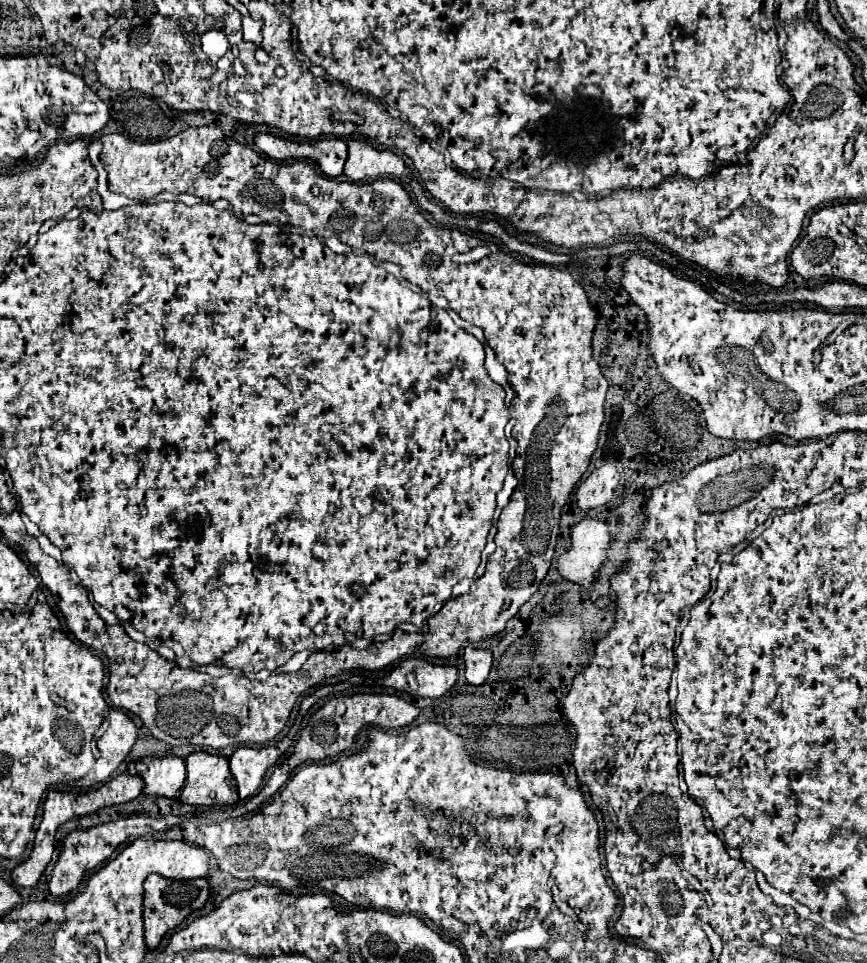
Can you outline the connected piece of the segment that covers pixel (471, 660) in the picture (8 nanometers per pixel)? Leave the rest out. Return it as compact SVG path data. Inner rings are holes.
M468 645L464 649L464 665L466 665L466 681L470 685L482 685L492 667L492 653Z

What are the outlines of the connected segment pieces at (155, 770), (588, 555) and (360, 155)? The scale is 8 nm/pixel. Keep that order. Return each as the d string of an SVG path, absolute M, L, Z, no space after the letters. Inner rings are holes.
M146 757L142 763L148 767L148 771L142 775L146 787L144 795L156 795L156 797L168 797L174 799L180 795L180 789L184 787L186 779L186 763L180 757Z
M586 517L572 529L572 547L560 555L558 573L580 585L592 587L596 581L596 573L606 561L606 553L610 549L610 531L602 521Z
M348 141L348 161L344 173L350 181L372 181L378 177L406 179L410 171L406 169L402 157L392 151L376 151L366 141Z

